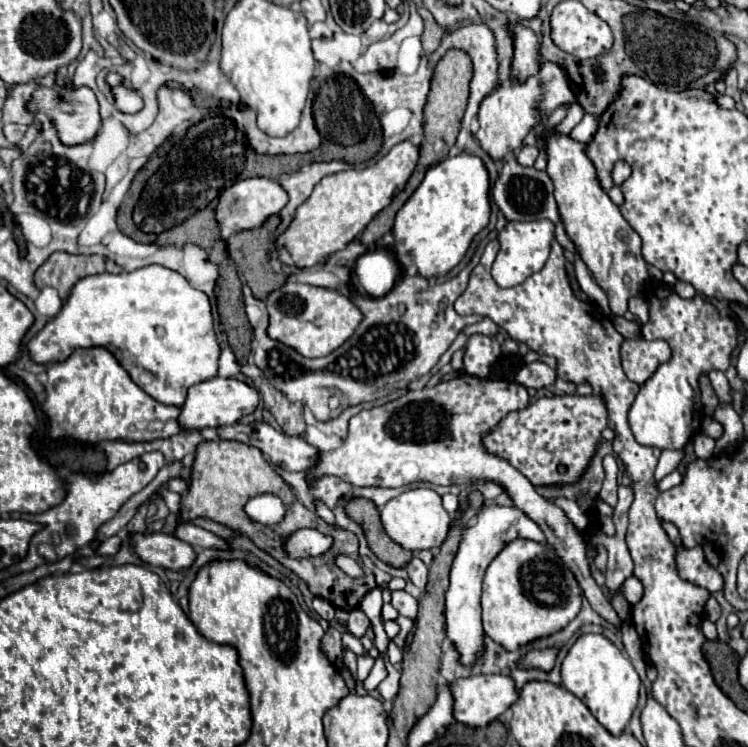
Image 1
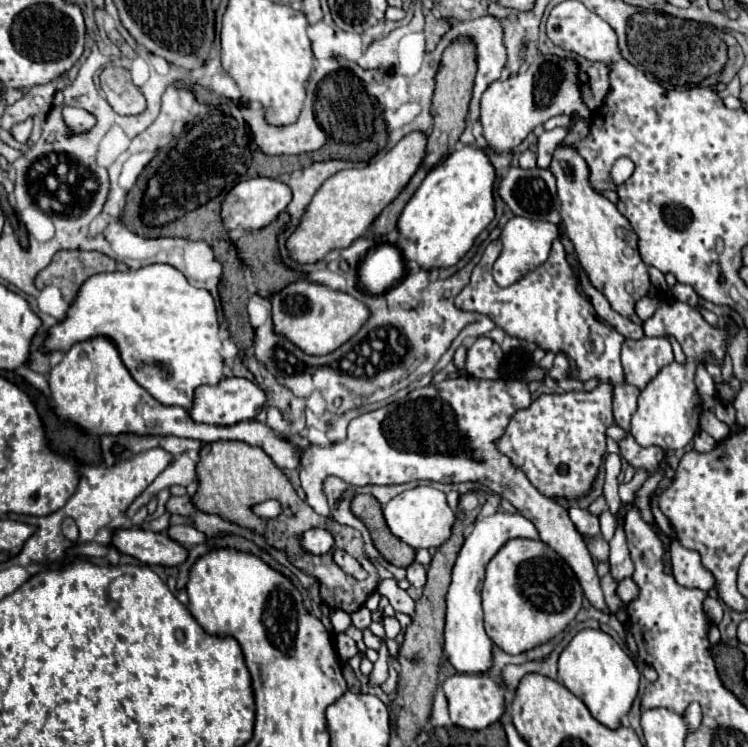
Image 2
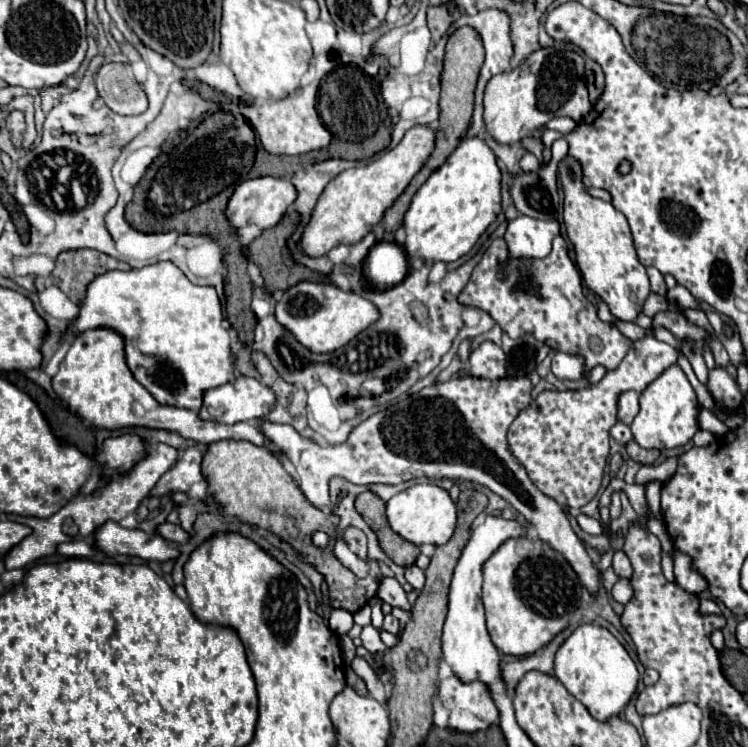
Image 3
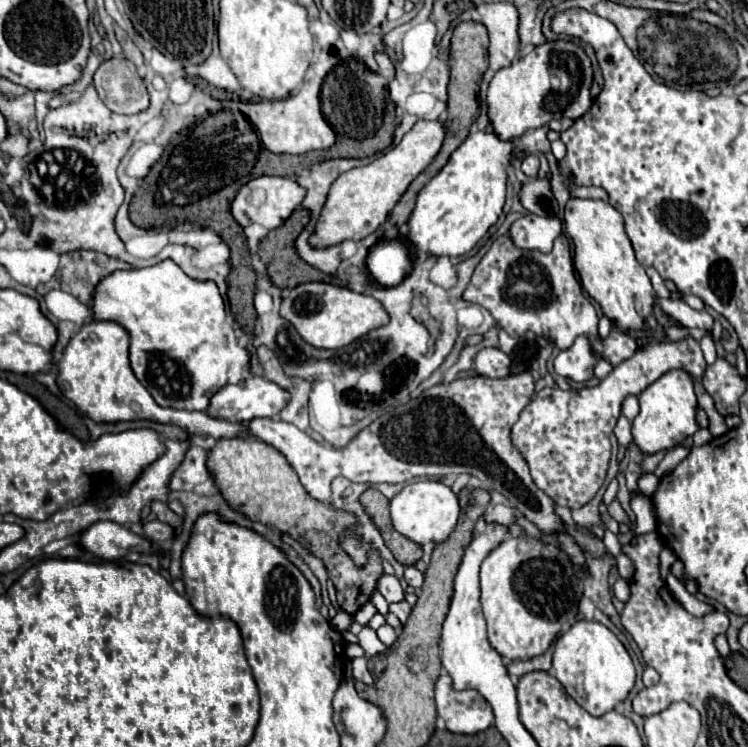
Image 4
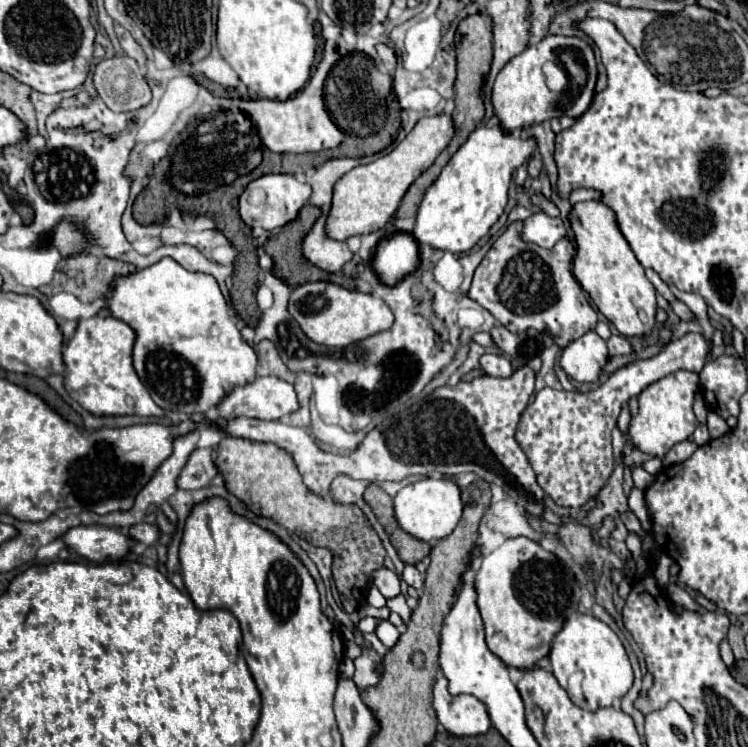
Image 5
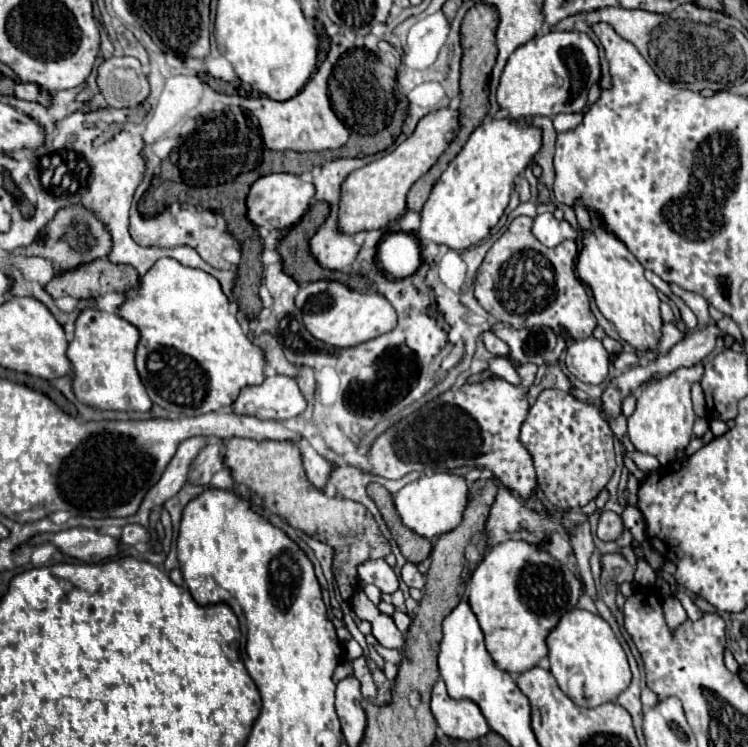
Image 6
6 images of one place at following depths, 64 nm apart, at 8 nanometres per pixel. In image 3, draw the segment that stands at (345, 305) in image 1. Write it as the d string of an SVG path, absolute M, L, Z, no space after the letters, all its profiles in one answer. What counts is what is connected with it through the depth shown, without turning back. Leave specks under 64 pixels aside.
M300 282L276 296L276 318L312 352L334 352L372 326L380 310L364 296L344 292L334 284Z

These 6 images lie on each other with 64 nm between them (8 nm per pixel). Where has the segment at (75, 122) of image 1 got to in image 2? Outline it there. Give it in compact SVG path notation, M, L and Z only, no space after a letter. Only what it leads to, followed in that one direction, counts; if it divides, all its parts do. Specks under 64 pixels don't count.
M64 106L64 122L72 128L72 132L86 132L94 126L94 116L88 114L86 110L80 108L72 108L72 106Z

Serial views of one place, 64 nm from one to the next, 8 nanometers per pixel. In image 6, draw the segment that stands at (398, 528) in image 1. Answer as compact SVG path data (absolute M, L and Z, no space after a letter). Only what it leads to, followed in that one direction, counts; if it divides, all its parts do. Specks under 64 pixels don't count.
M436 472L430 476L424 474L418 480L406 484L394 496L394 502L396 502L396 510L402 522L410 530L414 530L420 536L432 538L432 536L446 534L460 524L462 514L468 504L468 484L462 474L452 474L452 472Z

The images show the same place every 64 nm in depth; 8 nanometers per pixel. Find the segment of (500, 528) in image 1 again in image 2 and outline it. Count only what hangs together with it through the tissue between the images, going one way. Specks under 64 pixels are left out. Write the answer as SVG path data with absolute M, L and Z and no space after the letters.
M496 512L492 516L486 516L484 520L478 520L468 532L464 546L458 554L458 560L452 570L452 584L446 594L446 626L444 626L444 650L446 658L452 664L452 668L460 674L488 674L492 668L492 640L488 638L484 630L484 618L482 618L482 602L480 602L480 590L484 582L484 568L490 562L490 558L512 538L538 538L538 532L532 522L522 518L522 514L508 514L508 512Z

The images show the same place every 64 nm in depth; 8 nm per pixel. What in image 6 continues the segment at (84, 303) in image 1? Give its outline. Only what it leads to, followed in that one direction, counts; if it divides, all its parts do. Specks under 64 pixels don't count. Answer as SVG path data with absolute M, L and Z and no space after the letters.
M172 258L158 260L154 268L140 278L138 294L120 306L120 316L140 330L140 342L136 348L140 378L150 400L168 412L200 416L226 410L246 386L262 384L266 380L266 356L262 348L244 334L238 320L230 314L228 298L224 296L220 282L202 270L182 266Z

